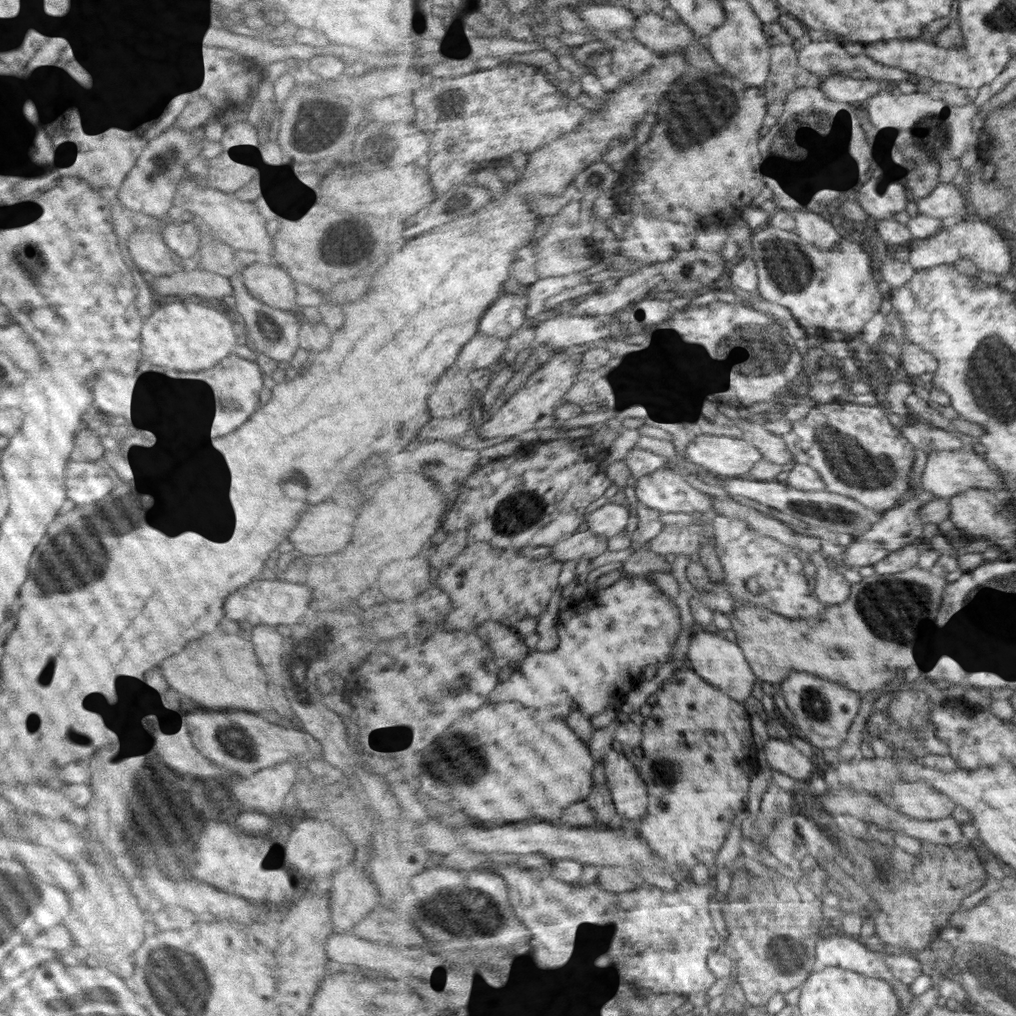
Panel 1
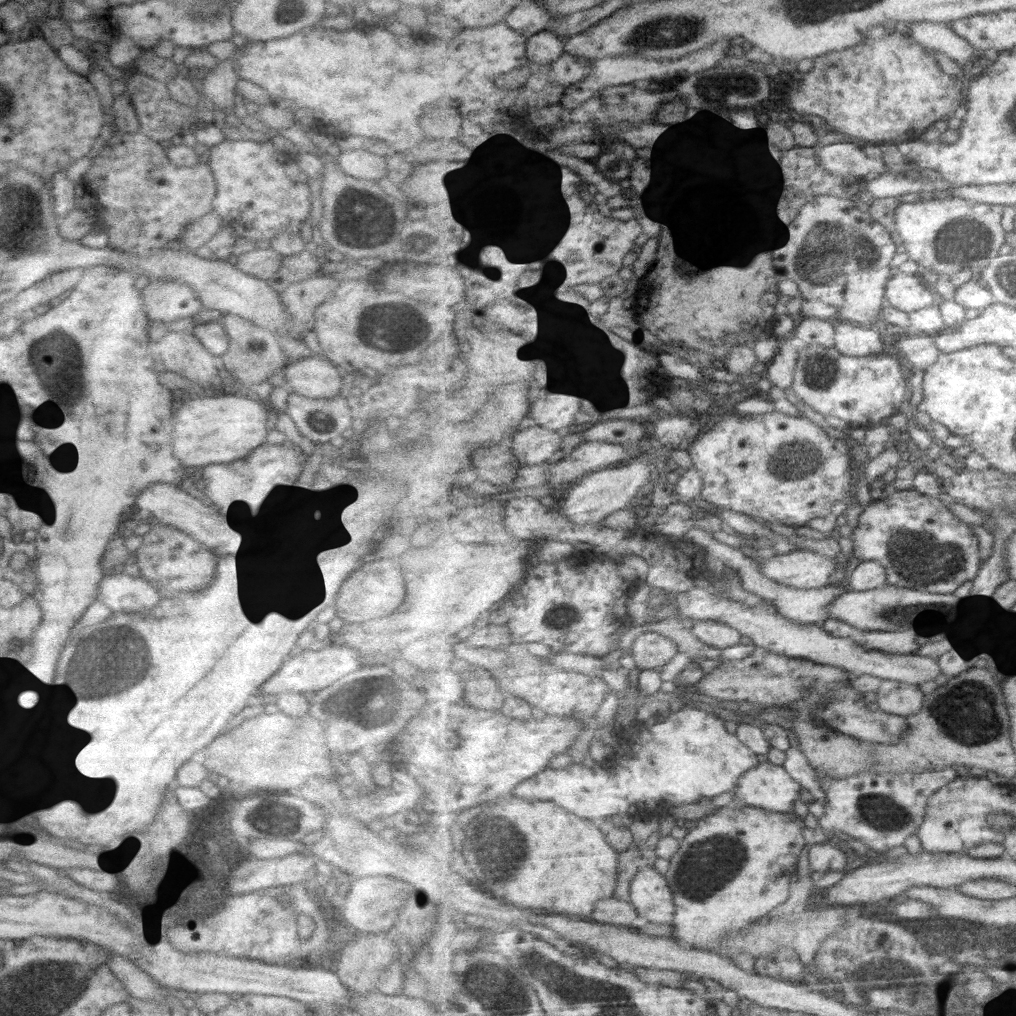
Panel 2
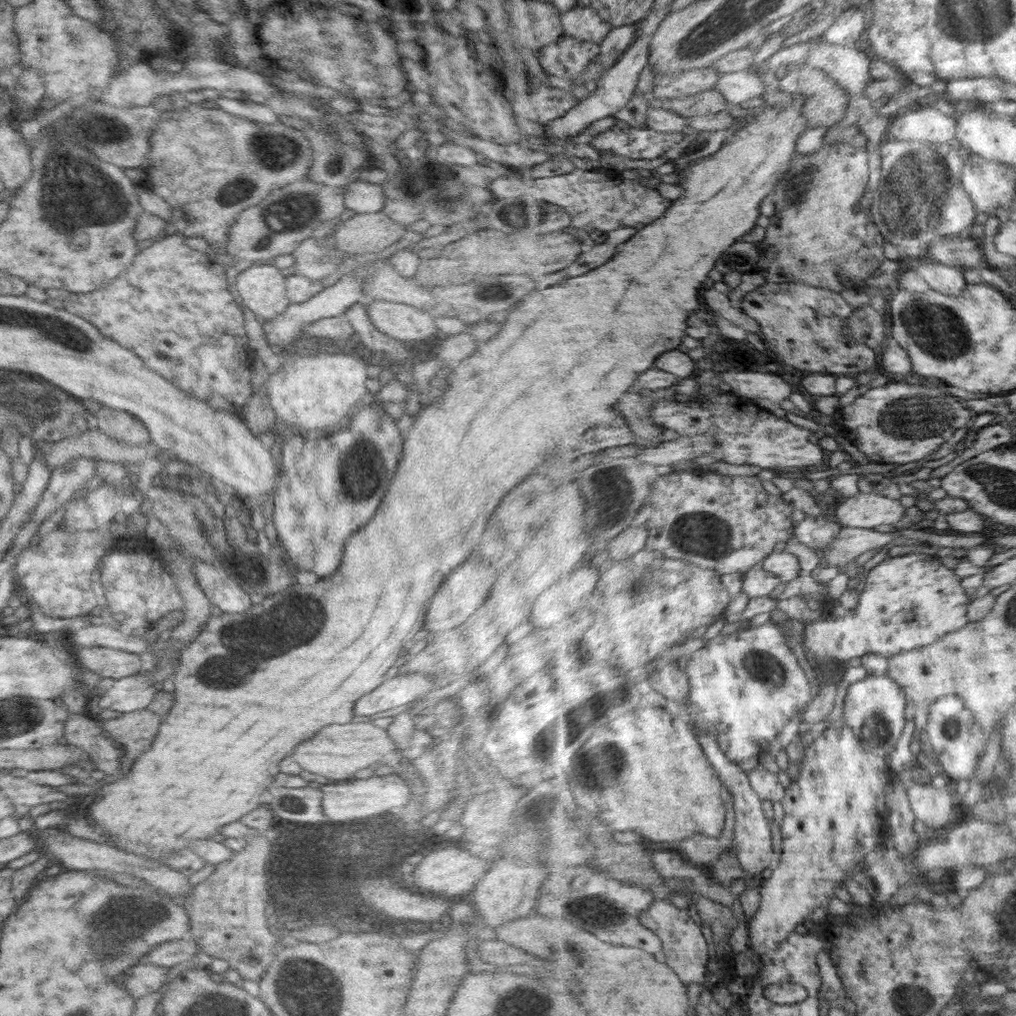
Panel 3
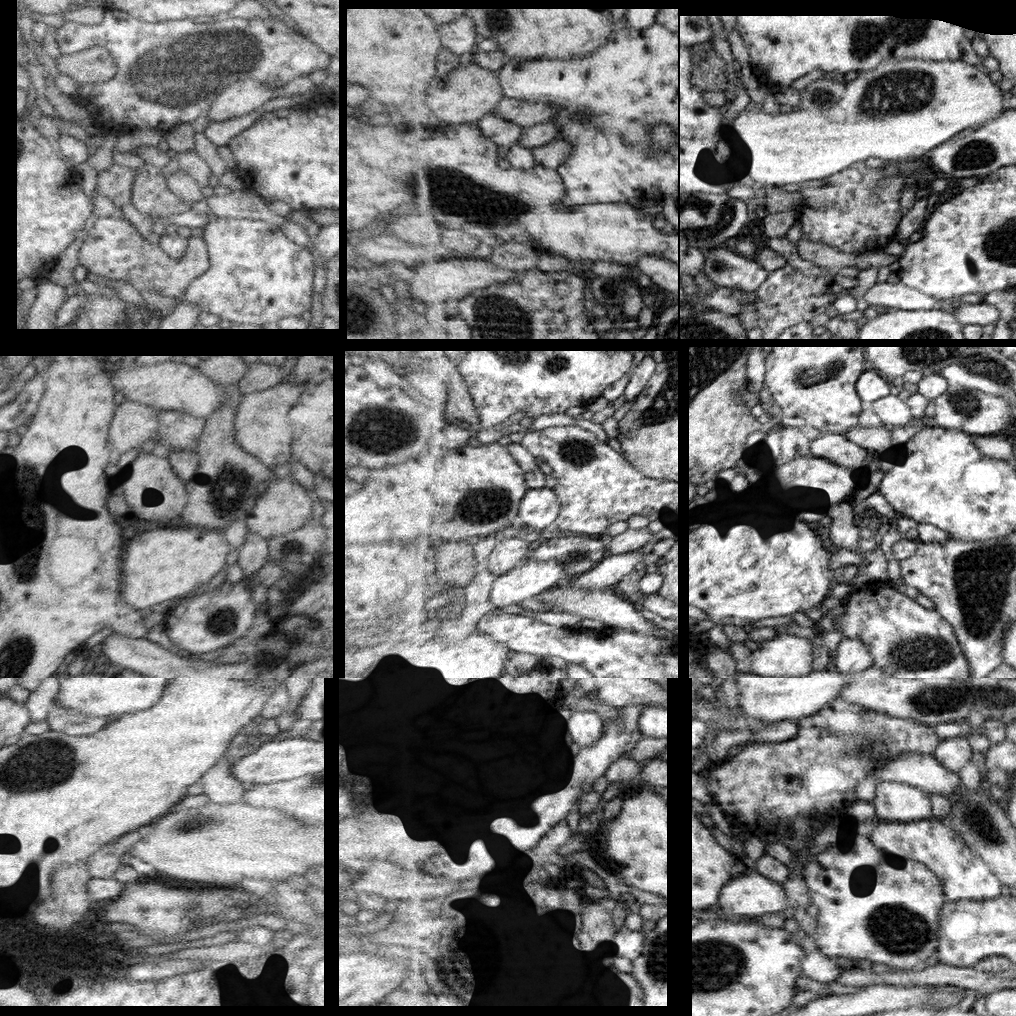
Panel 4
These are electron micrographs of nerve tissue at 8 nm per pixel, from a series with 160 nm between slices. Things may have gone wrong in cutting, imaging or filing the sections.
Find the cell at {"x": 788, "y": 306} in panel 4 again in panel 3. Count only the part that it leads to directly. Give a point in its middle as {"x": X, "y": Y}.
{"x": 861, "y": 112}

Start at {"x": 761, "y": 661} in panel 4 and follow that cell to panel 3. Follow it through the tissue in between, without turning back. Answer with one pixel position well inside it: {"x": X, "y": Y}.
{"x": 866, "y": 511}

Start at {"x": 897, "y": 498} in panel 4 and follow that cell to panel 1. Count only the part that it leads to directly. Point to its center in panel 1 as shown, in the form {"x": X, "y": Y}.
{"x": 993, "y": 361}

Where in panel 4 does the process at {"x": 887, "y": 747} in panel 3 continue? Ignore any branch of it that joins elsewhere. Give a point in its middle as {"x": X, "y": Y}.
{"x": 755, "y": 895}

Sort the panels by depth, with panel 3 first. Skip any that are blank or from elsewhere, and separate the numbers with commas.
3, 1, 2, 4

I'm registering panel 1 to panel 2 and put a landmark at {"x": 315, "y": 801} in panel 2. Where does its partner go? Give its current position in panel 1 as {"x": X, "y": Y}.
{"x": 280, "y": 733}

